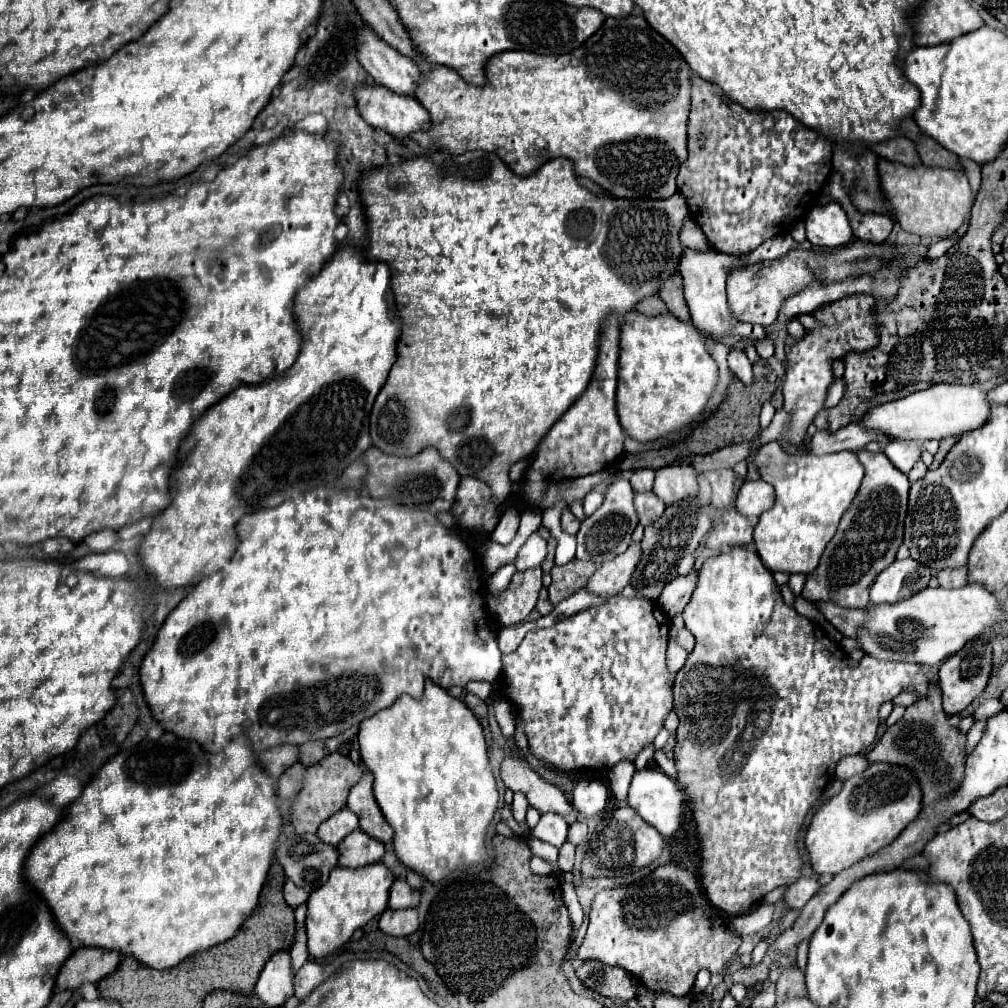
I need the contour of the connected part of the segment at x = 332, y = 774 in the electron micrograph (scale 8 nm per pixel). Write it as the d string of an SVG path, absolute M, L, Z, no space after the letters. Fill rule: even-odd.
M333 752L327 758L323 758L321 762L313 764L307 770L303 788L299 790L299 794L293 802L293 808L291 808L291 824L295 824L297 834L315 834L317 828L327 818L331 818L339 810L343 810L347 806L349 790L359 782L363 772L365 772L365 768L353 764L347 756L343 756L339 752Z

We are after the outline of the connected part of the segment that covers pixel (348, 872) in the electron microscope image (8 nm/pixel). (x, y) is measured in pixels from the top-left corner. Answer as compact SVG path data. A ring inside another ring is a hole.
M369 864L363 868L335 868L323 884L311 892L307 900L307 948L313 958L329 956L341 948L355 930L365 926L371 918L379 916L389 902L389 888L393 886L395 876L381 864Z

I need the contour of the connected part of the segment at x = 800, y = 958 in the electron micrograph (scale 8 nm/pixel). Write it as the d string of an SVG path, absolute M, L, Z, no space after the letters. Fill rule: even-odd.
M807 938L807 940L803 940L803 942L801 942L801 944L799 944L797 948L796 964L797 966L799 966L799 969L802 972L805 972L805 968L807 965L808 951L809 938Z

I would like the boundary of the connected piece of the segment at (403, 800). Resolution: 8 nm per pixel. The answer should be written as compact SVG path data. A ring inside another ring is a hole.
M427 680L421 700L401 696L391 708L367 718L357 738L361 760L375 776L375 800L395 830L393 850L401 864L429 882L441 882L457 868L477 866L487 860L485 838L497 812L499 792L487 758L483 728L461 700L451 698L435 682Z

